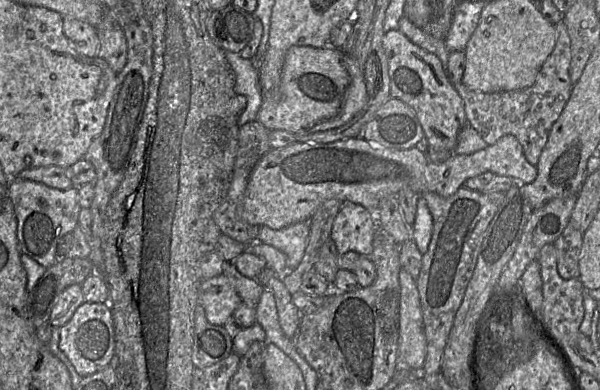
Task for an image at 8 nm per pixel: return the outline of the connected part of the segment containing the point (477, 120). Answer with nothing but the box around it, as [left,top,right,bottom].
[453,20,573,166]

